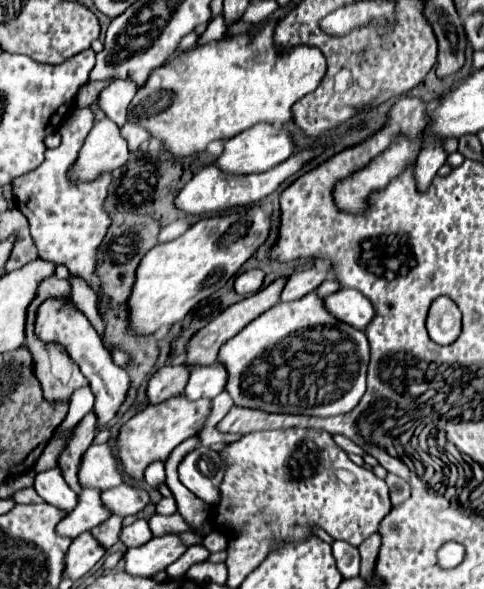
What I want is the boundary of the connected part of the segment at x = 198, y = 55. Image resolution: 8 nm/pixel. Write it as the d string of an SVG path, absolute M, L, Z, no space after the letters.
M271 21L251 35L249 31L224 40L212 40L182 52L168 64L156 68L148 82L136 92L128 122L146 128L152 136L166 142L166 148L176 156L199 154L207 149L214 138L232 138L254 124L284 124L292 116L292 106L306 94L310 94L326 74L326 58L316 46L274 46L274 28L277 21Z

